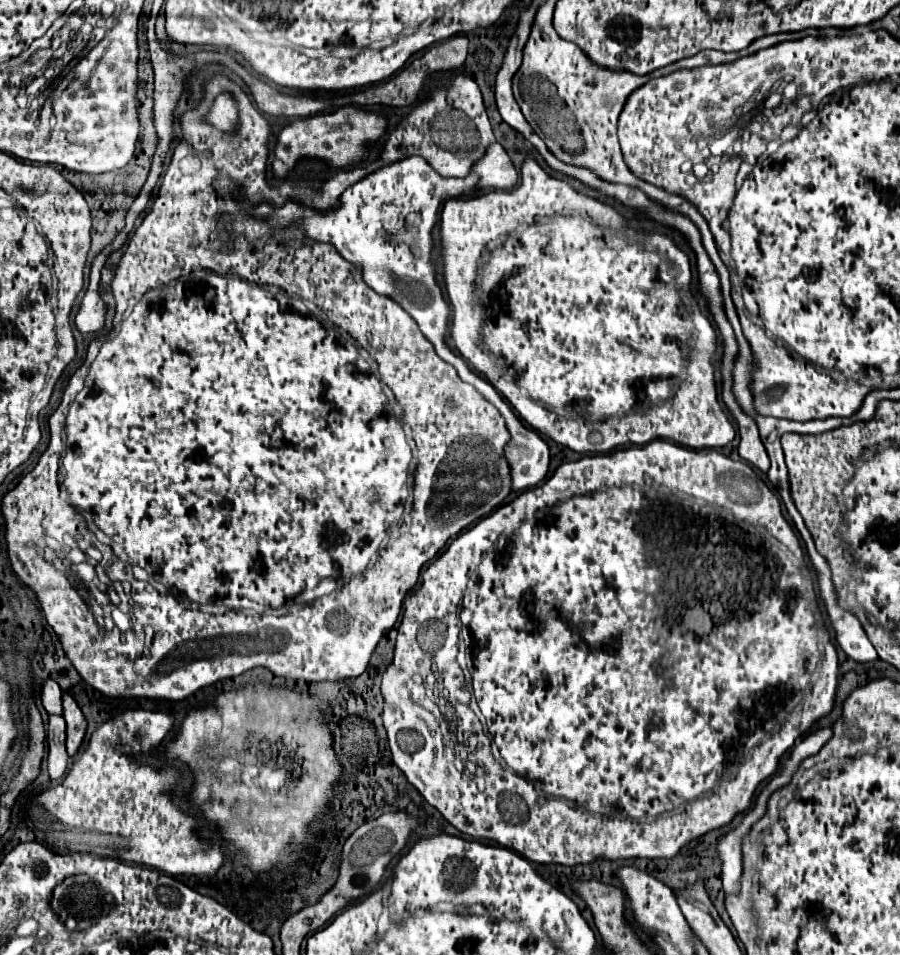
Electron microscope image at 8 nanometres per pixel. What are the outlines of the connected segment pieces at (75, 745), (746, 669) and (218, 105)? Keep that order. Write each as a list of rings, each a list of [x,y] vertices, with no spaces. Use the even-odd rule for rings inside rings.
[[[64,693],[64,719],[66,719],[66,725],[68,725],[68,739],[66,739],[66,747],[68,747],[68,755],[74,757],[84,741],[84,735],[86,735],[86,717],[82,715],[78,703],[68,695]]]
[[[652,441],[642,447],[618,449],[606,455],[586,455],[578,461],[563,463],[550,479],[546,479],[544,485],[526,489],[510,503],[480,519],[472,529],[458,535],[456,541],[450,543],[446,551],[434,559],[424,571],[422,585],[418,587],[418,591],[406,597],[402,623],[398,627],[394,661],[382,677],[382,719],[388,733],[392,759],[406,775],[406,779],[420,791],[420,795],[432,807],[436,807],[442,813],[442,817],[448,823],[452,823],[458,831],[472,837],[492,839],[502,847],[526,857],[528,861],[588,865],[596,859],[672,859],[692,839],[698,839],[708,831],[720,829],[728,825],[736,815],[748,811],[758,785],[778,771],[780,757],[794,745],[794,741],[800,735],[804,735],[818,719],[826,717],[834,709],[838,687],[838,653],[829,640],[828,631],[818,630],[822,627],[816,621],[816,613],[812,607],[814,603],[808,599],[810,585],[804,577],[802,565],[804,553],[794,529],[782,517],[780,499],[770,491],[764,479],[746,461],[732,461],[730,457],[724,457],[714,449],[694,451],[672,441]],[[452,545],[458,545],[458,557],[472,557],[472,561],[456,559],[456,551],[452,551]],[[460,609],[464,611],[464,615],[470,615],[470,677],[478,707],[486,717],[488,733],[498,745],[502,759],[506,761],[506,765],[516,769],[518,775],[494,761],[490,753],[490,739],[486,737],[482,723],[478,721],[474,711],[468,707],[470,693],[464,689],[464,675],[457,663],[461,630]],[[738,747],[748,753],[744,761],[736,757]],[[732,759],[736,759],[736,763],[742,765],[736,769],[734,779],[728,781],[726,769],[734,763]]]
[[[222,93],[216,97],[212,111],[208,113],[208,123],[212,123],[214,127],[232,133],[236,129],[238,123],[238,111],[236,111],[236,103],[228,93]]]

